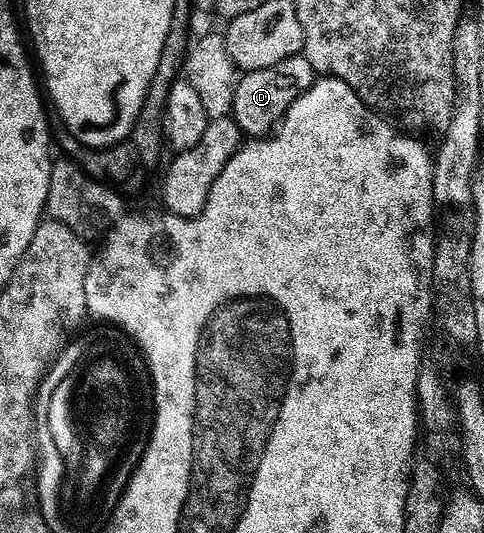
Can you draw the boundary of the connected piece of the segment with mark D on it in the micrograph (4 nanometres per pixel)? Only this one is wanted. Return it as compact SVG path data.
M302 55L282 59L282 63L274 63L274 67L247 70L237 80L230 117L245 138L267 137L283 121L284 113L291 107L296 97L311 89L317 79L318 74L314 67L310 67L310 63Z

